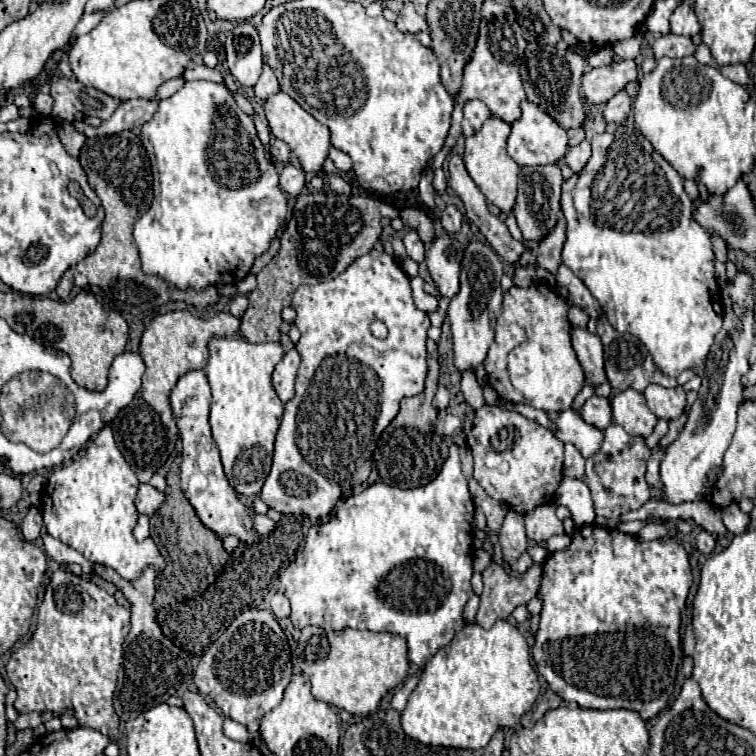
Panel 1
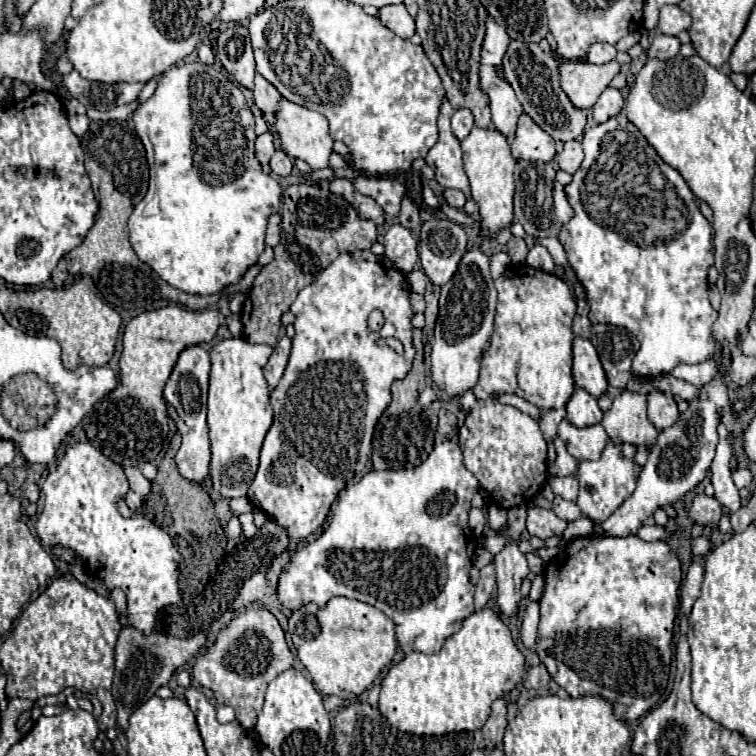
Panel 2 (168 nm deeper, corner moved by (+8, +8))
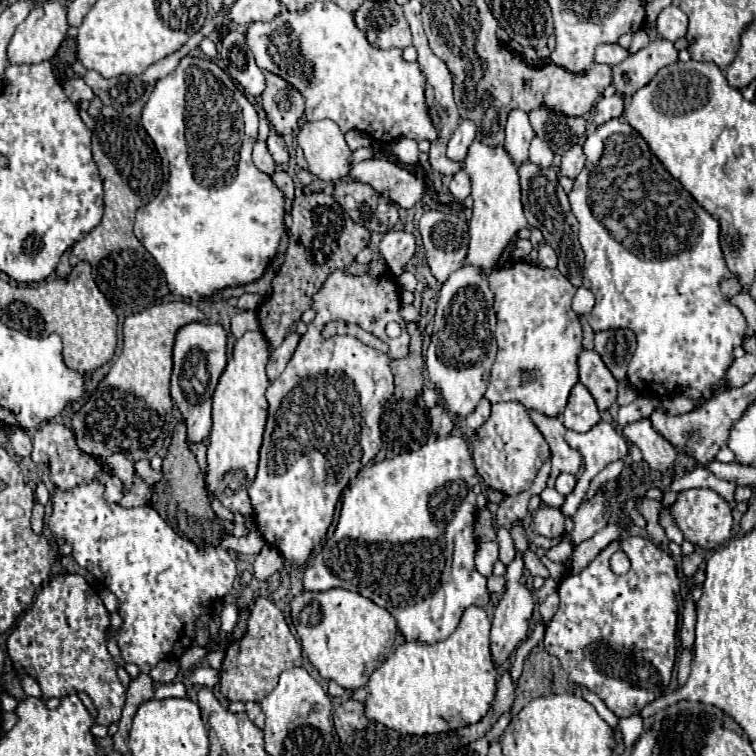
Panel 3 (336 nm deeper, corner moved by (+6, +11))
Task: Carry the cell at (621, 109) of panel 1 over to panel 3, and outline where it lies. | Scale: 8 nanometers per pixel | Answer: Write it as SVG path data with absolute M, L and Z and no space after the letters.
M618 93L602 95L598 99L598 103L594 105L594 121L598 125L602 125L602 123L606 123L606 121L610 121L614 117L620 117L622 111L624 111L624 101L622 101L622 97Z

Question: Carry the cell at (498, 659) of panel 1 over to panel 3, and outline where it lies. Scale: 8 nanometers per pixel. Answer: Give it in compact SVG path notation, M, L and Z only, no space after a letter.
M472 605L448 639L434 645L400 645L370 675L366 715L410 735L432 735L478 723L494 701L498 681L498 669L490 653L490 625L486 609Z

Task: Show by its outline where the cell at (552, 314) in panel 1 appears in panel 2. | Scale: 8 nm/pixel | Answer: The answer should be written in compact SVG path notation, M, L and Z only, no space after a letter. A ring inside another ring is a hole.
M508 266L506 272L494 280L494 286L498 290L494 334L492 334L490 348L482 356L480 380L472 390L474 396L480 400L486 400L486 398L496 398L500 394L518 394L520 398L528 400L540 410L564 408L574 390L574 380L570 370L572 370L572 340L574 340L572 318L576 316L576 300L574 300L572 288L558 276L528 268L528 266ZM528 354L532 354L532 370L528 372L528 394L526 394L518 386L518 368L530 358Z

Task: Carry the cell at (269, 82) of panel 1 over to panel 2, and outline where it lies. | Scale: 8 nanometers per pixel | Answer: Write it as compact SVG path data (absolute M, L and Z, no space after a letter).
M256 74L256 86L254 86L254 102L262 112L276 114L280 110L282 94L260 74Z

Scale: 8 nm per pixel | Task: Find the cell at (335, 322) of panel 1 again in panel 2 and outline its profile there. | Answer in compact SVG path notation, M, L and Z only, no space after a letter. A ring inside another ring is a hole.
M340 254L322 274L318 274L318 278L308 284L306 288L300 290L296 302L292 304L292 312L296 314L296 322L294 322L294 328L296 328L296 336L292 340L292 352L290 352L290 360L288 360L288 366L284 370L284 376L280 378L280 384L270 392L270 404L274 408L274 422L266 434L266 440L264 440L264 446L262 446L262 452L260 452L260 466L258 466L258 472L248 488L248 498L252 500L252 504L256 508L260 508L264 514L268 514L272 520L276 520L276 524L280 524L286 532L288 532L288 540L290 544L298 546L302 542L306 542L308 538L312 538L324 524L328 512L330 512L330 504L336 500L338 492L346 486L346 476L348 476L348 470L352 472L360 472L370 456L372 456L372 434L374 434L374 426L378 422L378 418L382 416L382 412L386 410L386 406L390 404L390 384L396 380L396 378L404 378L410 368L412 368L412 358L414 358L414 346L412 346L412 324L410 324L410 318L412 318L412 306L410 306L410 286L404 278L402 272L394 270L394 268L384 268L376 262L358 262L354 260L350 254ZM372 310L382 310L386 322L384 322L384 328L380 332L370 332L368 326L366 326L366 316L372 312ZM386 336L394 336L398 338L402 344L404 344L404 354L396 354L394 350L386 350L386 348L378 348L376 342L378 338L386 338Z

